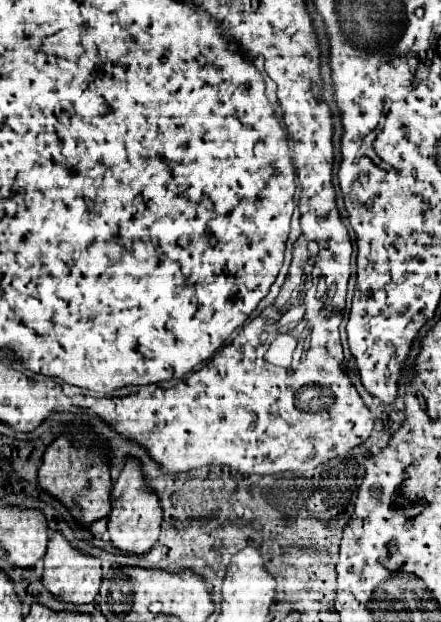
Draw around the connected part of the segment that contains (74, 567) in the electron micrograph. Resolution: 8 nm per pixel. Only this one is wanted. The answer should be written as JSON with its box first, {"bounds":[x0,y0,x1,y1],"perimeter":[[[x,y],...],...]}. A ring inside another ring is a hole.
{"bounds":[42,532,102,604],"perimeter":[[[52,532],[52,538],[48,542],[48,550],[44,556],[44,576],[42,582],[48,592],[52,592],[56,598],[74,602],[74,604],[86,604],[94,602],[98,588],[102,584],[102,560],[90,554],[84,554],[82,550],[74,548],[62,532]]]}

